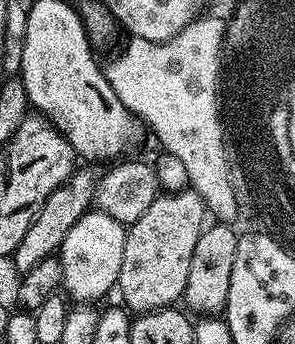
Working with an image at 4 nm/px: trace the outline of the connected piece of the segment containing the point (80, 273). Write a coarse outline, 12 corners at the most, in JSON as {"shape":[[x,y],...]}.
{"shape":[[88,211],[56,256],[65,296],[98,303],[118,283],[127,226]]}

